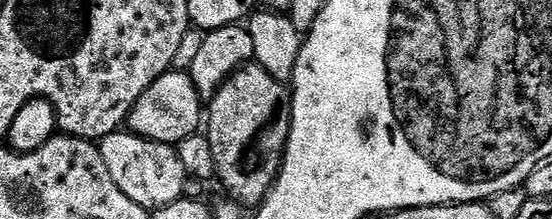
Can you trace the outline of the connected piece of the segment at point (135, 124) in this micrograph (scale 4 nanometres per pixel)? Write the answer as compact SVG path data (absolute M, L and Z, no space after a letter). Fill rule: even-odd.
M185 71L164 73L143 95L139 95L139 103L129 112L128 132L138 137L157 141L160 144L176 146L183 137L198 132L203 125L203 98L197 93L193 78Z

